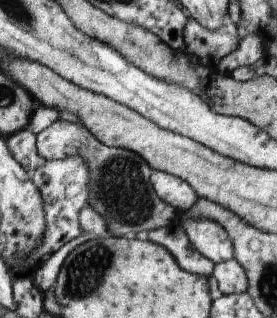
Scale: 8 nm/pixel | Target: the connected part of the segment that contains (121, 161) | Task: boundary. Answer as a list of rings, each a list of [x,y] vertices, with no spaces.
[[[62,120],[53,122],[49,128],[39,132],[36,135],[36,146],[39,156],[45,160],[63,160],[67,156],[79,154],[79,156],[83,156],[83,160],[87,162],[87,166],[91,170],[89,182],[91,200],[79,216],[84,234],[59,248],[59,251],[42,264],[36,274],[32,276],[34,284],[43,294],[46,294],[47,290],[56,284],[65,258],[78,245],[88,241],[91,236],[125,237],[127,234],[155,231],[157,228],[162,228],[177,220],[178,211],[174,209],[173,205],[163,201],[155,192],[150,180],[153,170],[137,153],[102,144],[86,127],[83,128],[80,124],[69,124]]]

